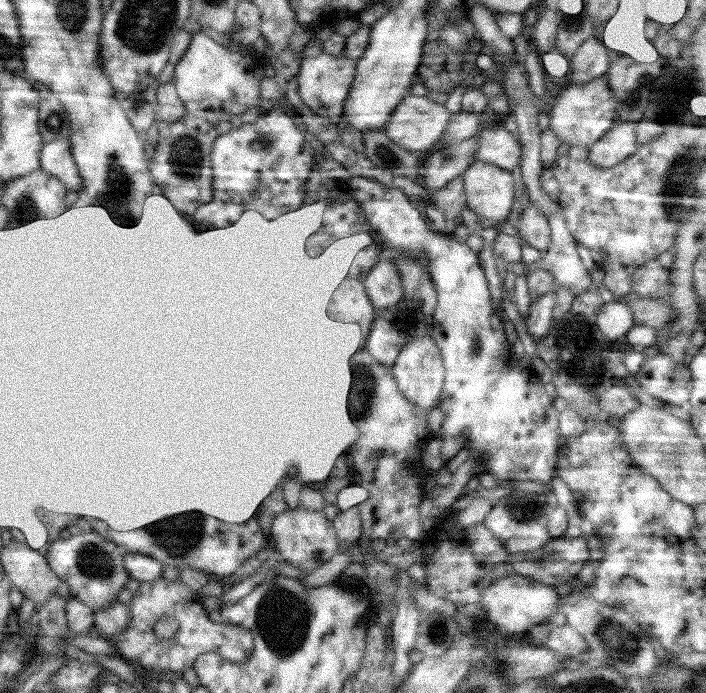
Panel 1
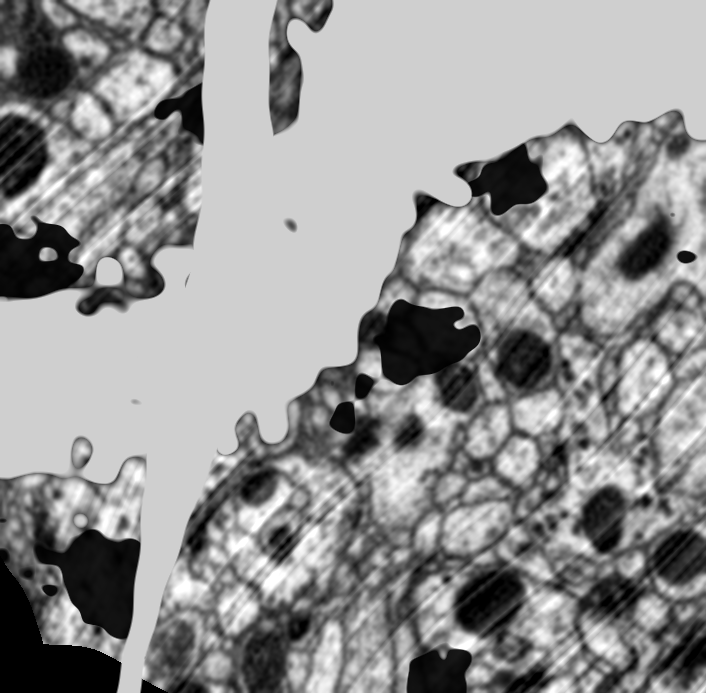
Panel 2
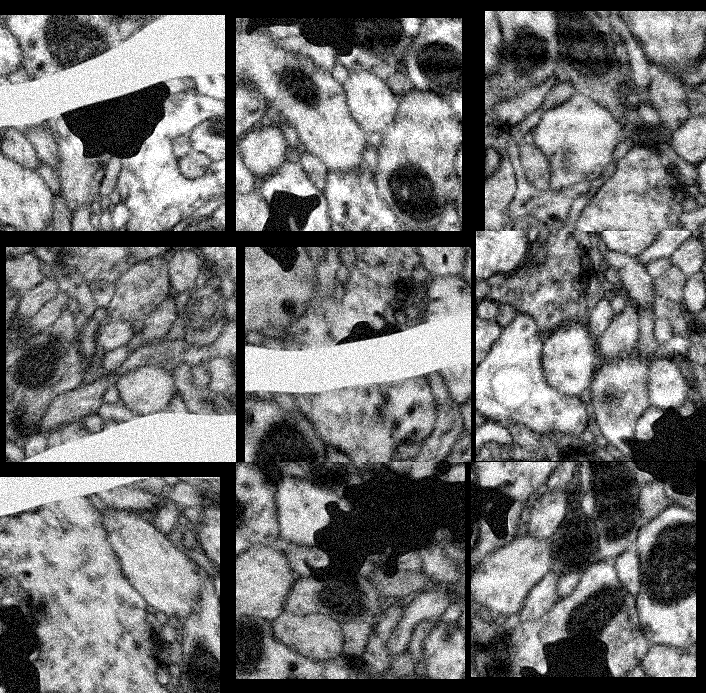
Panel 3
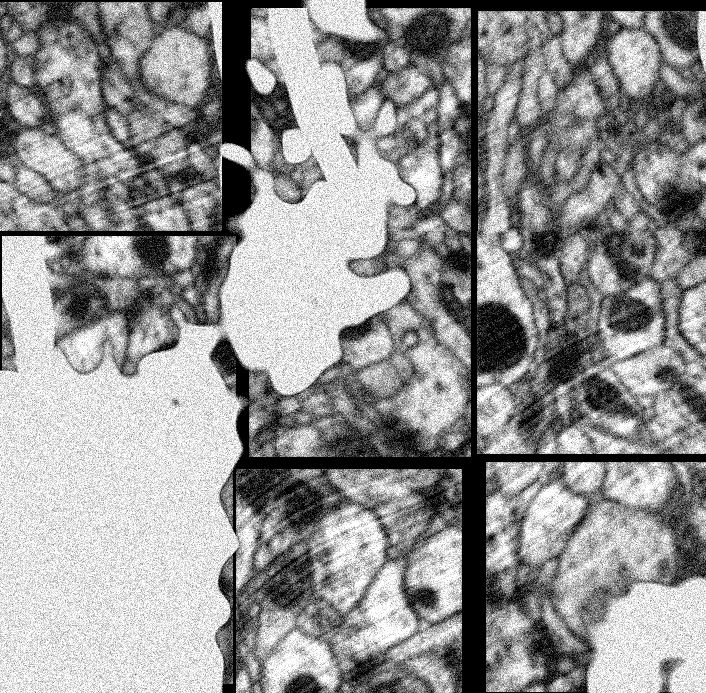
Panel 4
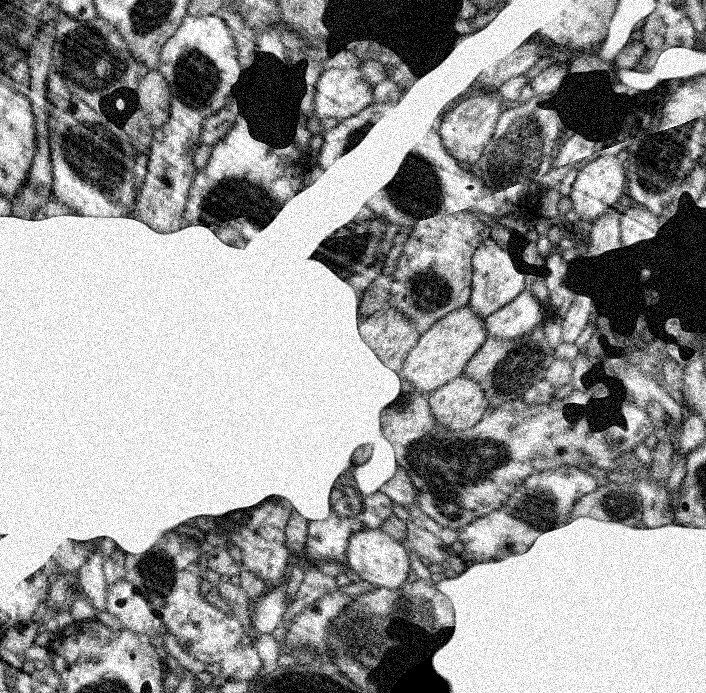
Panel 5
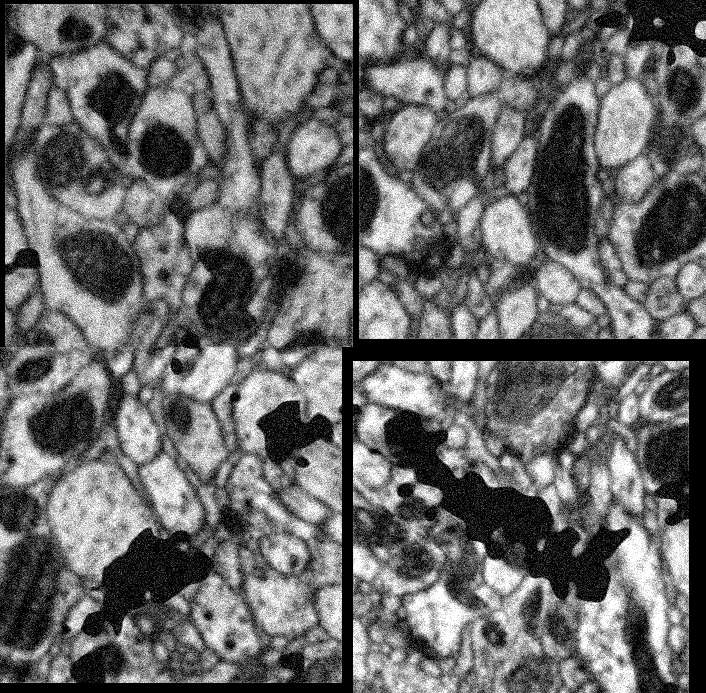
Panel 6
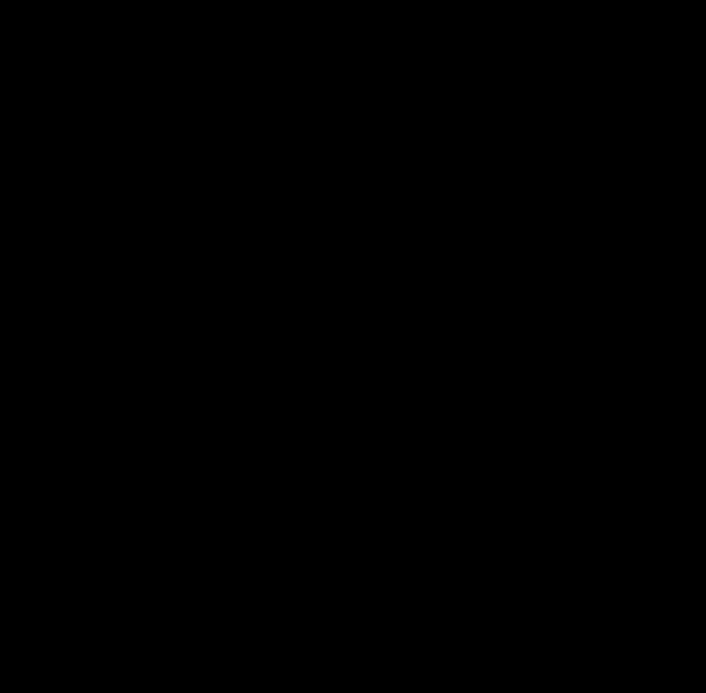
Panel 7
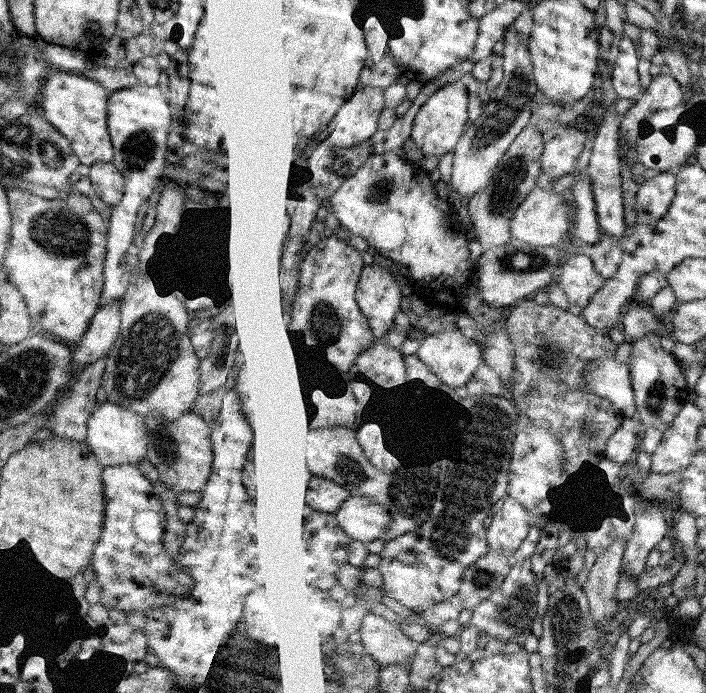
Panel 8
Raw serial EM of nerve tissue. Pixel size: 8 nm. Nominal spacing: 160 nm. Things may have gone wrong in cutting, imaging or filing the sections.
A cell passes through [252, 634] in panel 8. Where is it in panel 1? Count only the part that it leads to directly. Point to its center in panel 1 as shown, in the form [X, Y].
[311, 540]

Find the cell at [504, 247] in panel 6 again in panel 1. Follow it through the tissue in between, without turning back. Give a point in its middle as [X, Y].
[491, 190]

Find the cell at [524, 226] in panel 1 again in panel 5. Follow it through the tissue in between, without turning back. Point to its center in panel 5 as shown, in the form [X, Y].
[639, 231]

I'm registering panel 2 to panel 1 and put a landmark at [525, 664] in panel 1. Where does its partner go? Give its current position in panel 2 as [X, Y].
[239, 657]

